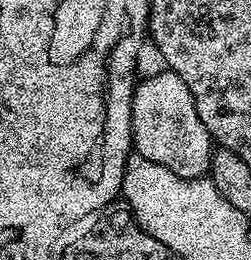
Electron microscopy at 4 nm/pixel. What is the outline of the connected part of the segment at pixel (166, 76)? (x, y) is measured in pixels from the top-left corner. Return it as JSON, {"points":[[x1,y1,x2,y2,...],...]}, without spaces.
{"points":[[167,67,162,73,153,73,136,82,133,90,133,139,132,148,143,159,175,171,183,179,203,177,209,171,209,159,215,142,209,136,199,111,195,111,195,99,187,91,187,83,179,79]]}

